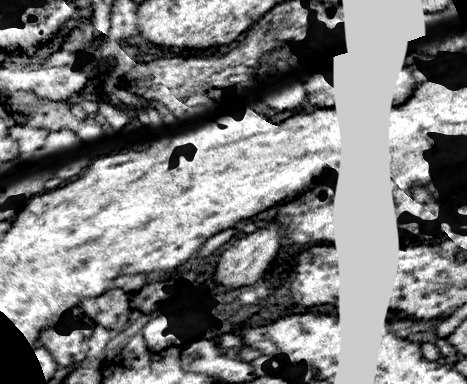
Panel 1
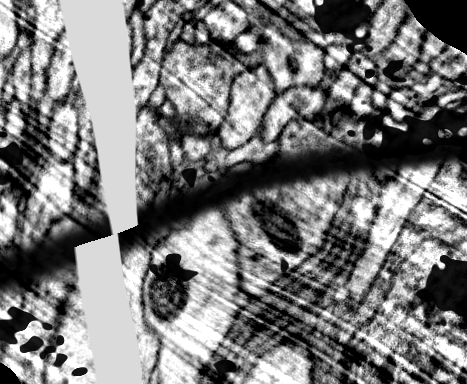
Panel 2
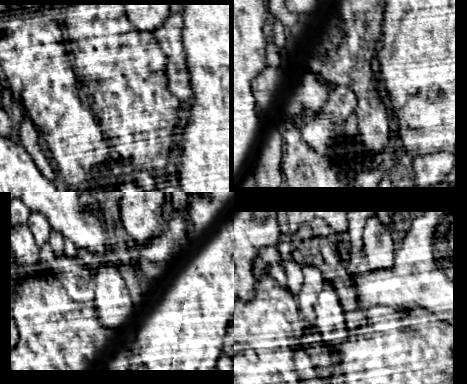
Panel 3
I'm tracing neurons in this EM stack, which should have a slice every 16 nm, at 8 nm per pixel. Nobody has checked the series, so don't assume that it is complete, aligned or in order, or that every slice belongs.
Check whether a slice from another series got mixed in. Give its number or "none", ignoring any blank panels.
2

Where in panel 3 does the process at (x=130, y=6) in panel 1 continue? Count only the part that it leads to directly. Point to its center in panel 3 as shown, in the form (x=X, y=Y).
(x=428, y=170)

